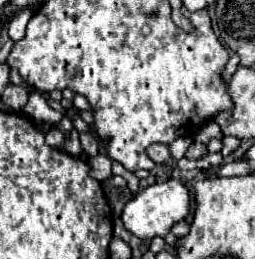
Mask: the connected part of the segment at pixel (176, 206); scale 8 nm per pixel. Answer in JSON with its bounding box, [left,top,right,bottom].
[122,179,190,239]

